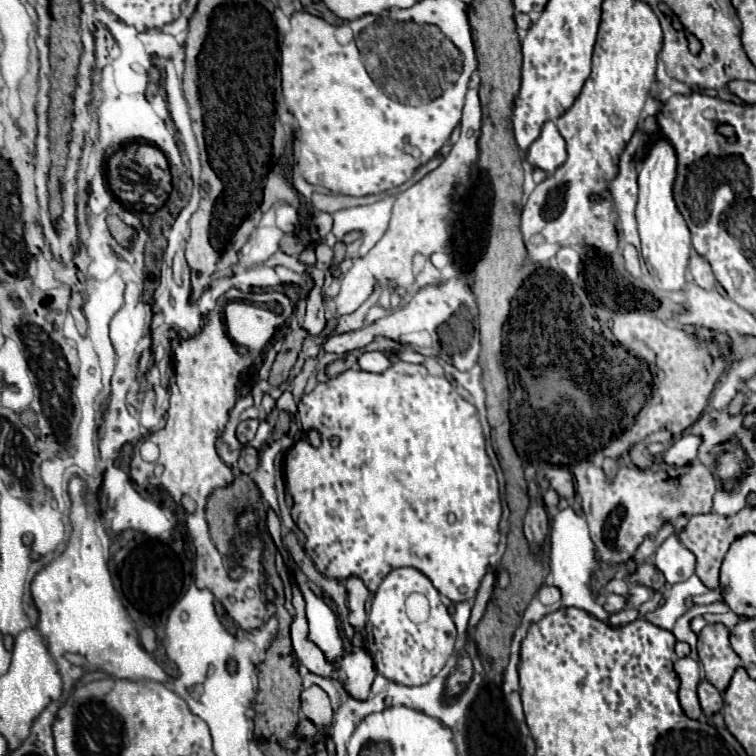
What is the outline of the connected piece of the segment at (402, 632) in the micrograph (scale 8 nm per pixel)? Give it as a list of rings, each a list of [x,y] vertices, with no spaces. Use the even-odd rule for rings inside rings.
[[[400,567],[384,577],[372,599],[368,615],[372,637],[368,637],[366,651],[372,655],[376,671],[384,677],[402,685],[422,685],[442,671],[450,657],[454,657],[456,627],[448,609],[440,601],[440,593],[434,589],[430,579],[418,569]],[[424,593],[430,599],[430,617],[426,623],[416,625],[406,617],[406,595]]]

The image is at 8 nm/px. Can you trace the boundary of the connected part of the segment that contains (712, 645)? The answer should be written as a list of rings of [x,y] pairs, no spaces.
[[[720,623],[706,625],[698,635],[698,657],[704,665],[706,679],[724,693],[734,671],[742,665],[740,657],[730,647],[728,629]]]

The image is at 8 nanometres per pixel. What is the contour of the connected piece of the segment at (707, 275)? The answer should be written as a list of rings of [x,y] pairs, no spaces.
[[[692,253],[692,257],[690,257],[690,277],[696,285],[700,285],[702,289],[708,289],[708,291],[714,289],[714,285],[716,285],[710,265],[702,257],[698,257],[696,253]]]

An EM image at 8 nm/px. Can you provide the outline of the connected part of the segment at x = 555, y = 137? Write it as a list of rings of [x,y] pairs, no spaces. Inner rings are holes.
[[[546,121],[540,137],[528,149],[528,163],[554,173],[566,161],[566,141],[560,137],[554,121]]]

